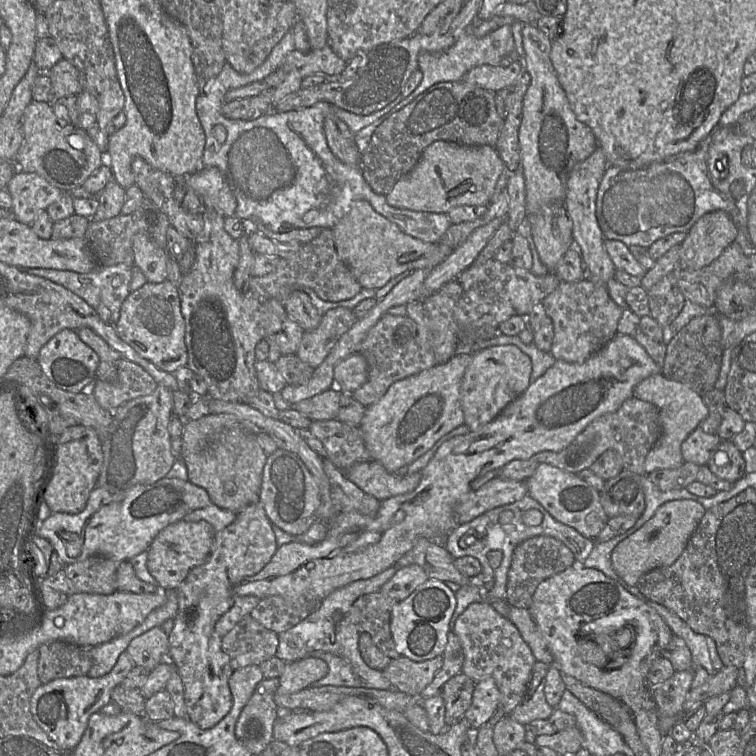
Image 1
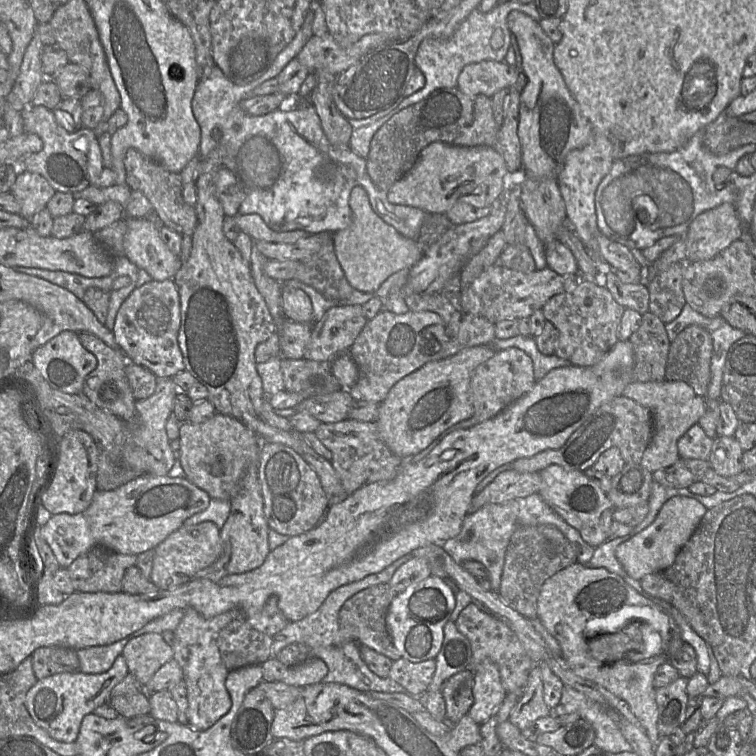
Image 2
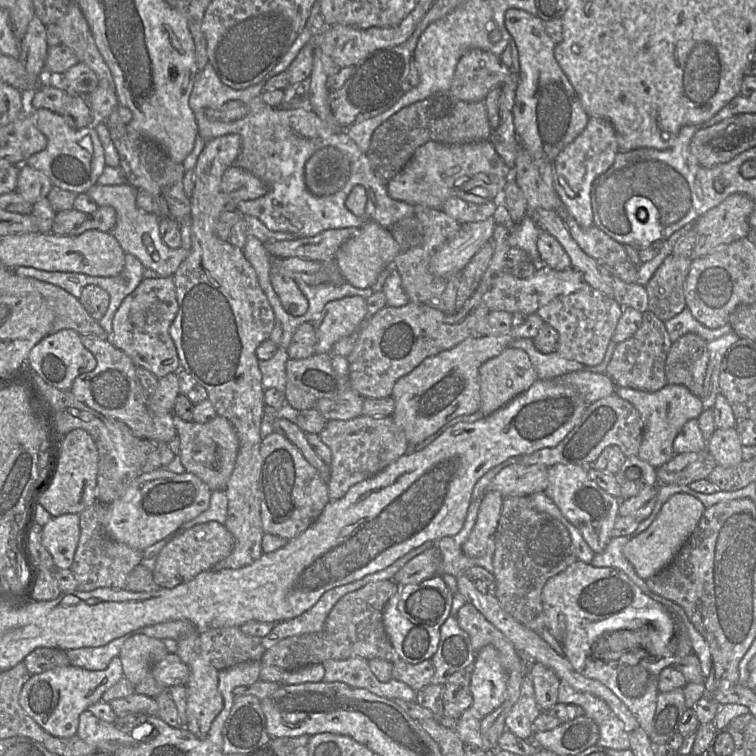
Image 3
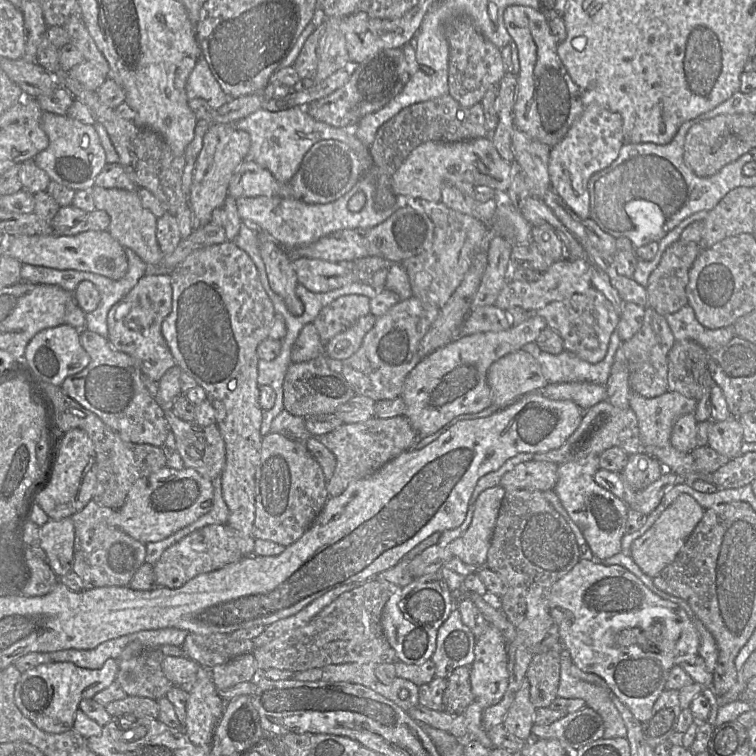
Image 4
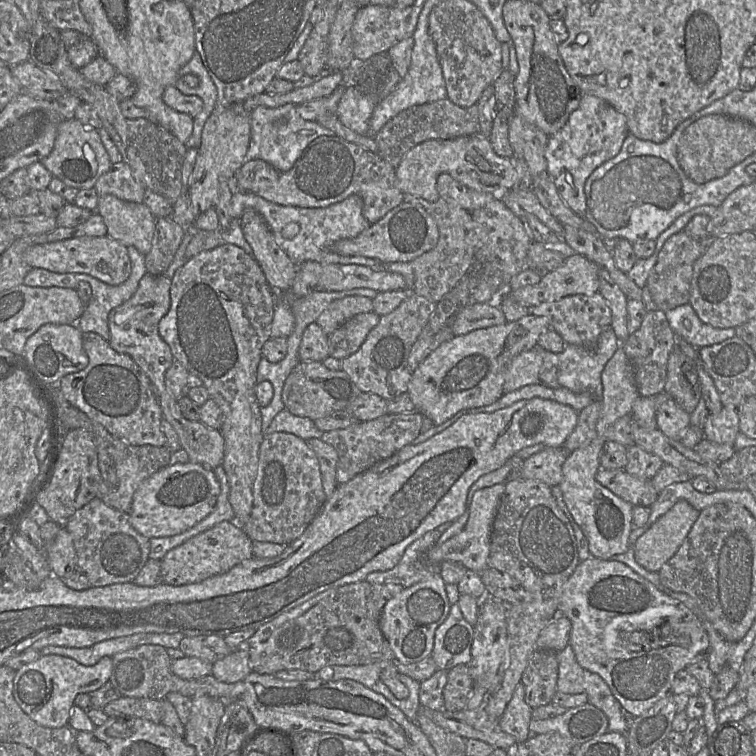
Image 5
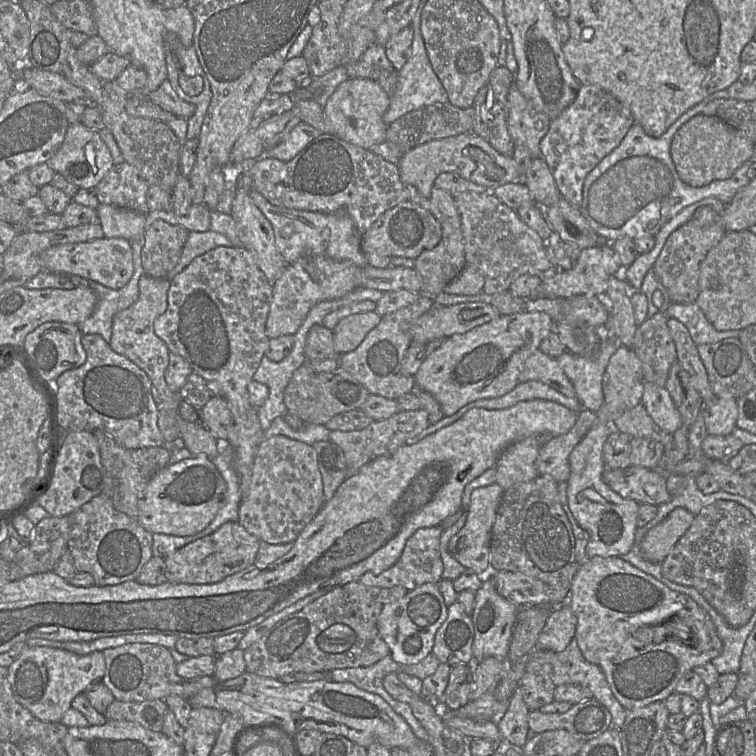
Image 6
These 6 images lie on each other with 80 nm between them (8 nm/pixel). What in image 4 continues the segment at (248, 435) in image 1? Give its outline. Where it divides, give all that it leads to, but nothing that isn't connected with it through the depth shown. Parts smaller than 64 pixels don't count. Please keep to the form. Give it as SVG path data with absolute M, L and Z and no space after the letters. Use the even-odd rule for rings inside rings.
M163 406L165 418L176 439L176 451L187 468L195 469L199 474L213 480L221 475L226 463L225 442L217 424L200 426L195 421L187 422L175 415L170 406Z

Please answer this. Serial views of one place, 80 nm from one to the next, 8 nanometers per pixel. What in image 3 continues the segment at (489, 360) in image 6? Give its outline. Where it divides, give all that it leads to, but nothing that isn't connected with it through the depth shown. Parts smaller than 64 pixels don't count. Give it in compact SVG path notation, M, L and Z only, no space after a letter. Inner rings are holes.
M536 313L530 314L523 324L512 327L506 334L467 338L448 350L425 358L410 373L398 379L390 396L395 402L391 417L404 431L409 444L417 445L453 418L479 411L479 367L499 355L514 340L533 339L544 324Z

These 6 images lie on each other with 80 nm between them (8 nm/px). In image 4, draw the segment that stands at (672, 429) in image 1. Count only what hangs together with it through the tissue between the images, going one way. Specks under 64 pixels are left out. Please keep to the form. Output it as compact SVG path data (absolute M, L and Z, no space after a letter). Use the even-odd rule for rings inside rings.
M669 390L652 398L632 392L629 407L637 418L641 447L669 445L675 422L683 415L692 414L697 402Z

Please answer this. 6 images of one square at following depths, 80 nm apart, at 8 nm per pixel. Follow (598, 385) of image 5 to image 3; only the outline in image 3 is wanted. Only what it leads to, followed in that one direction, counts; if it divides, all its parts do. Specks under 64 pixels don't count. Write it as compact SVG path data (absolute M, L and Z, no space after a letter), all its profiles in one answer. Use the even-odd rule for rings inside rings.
M530 338L516 339L509 347L524 350L529 355L538 379L548 380L574 371L605 373L616 345L613 340L610 341L603 361L596 366L588 366L574 360L568 360L556 352L541 353L535 348L534 342Z

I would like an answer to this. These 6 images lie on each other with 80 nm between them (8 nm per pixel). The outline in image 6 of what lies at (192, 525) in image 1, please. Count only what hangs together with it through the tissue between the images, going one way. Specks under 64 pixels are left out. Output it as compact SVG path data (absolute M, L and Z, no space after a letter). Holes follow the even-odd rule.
M238 521L226 522L213 533L188 543L165 558L168 582L211 584L239 572L256 561L260 540L250 534Z

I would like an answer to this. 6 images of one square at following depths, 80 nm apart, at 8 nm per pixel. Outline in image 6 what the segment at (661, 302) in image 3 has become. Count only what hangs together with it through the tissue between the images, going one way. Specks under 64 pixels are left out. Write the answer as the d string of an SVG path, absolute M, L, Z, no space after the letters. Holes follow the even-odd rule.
M716 213L714 222L706 227L698 227L690 220L668 236L652 269L667 290L671 303L695 302L699 295L700 265L707 253L720 242L725 234L722 217Z

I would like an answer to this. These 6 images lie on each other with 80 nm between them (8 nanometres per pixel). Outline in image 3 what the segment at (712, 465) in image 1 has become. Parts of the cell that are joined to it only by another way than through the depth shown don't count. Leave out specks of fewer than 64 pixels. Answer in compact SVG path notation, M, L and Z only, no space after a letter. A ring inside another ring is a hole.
M735 426L716 429L707 441L707 450L718 466L732 467L742 461L742 447Z

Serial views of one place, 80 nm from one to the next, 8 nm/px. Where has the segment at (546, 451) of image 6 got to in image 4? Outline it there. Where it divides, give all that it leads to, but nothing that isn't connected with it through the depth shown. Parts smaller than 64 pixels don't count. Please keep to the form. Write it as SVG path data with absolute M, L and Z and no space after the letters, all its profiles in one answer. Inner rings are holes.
M529 460L516 465L503 475L500 484L505 490L554 489L558 481L558 464L548 461Z

